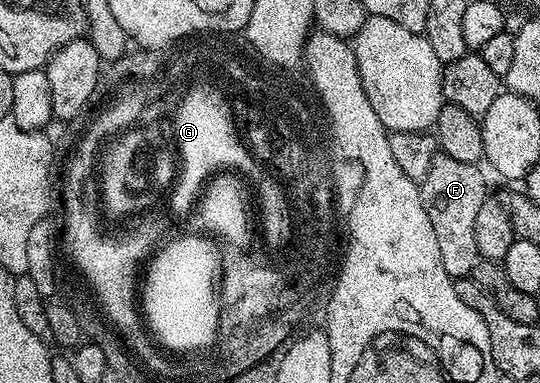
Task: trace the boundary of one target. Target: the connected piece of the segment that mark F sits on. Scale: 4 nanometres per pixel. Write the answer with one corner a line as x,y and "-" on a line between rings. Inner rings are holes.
438,154
426,178
418,186
426,218
430,218
430,226
434,226
434,238
438,238
442,266
446,266
446,274
453,278
471,277
474,266
480,260
474,239
474,222
482,202
490,195
490,188
480,170
470,162
458,162
458,158

